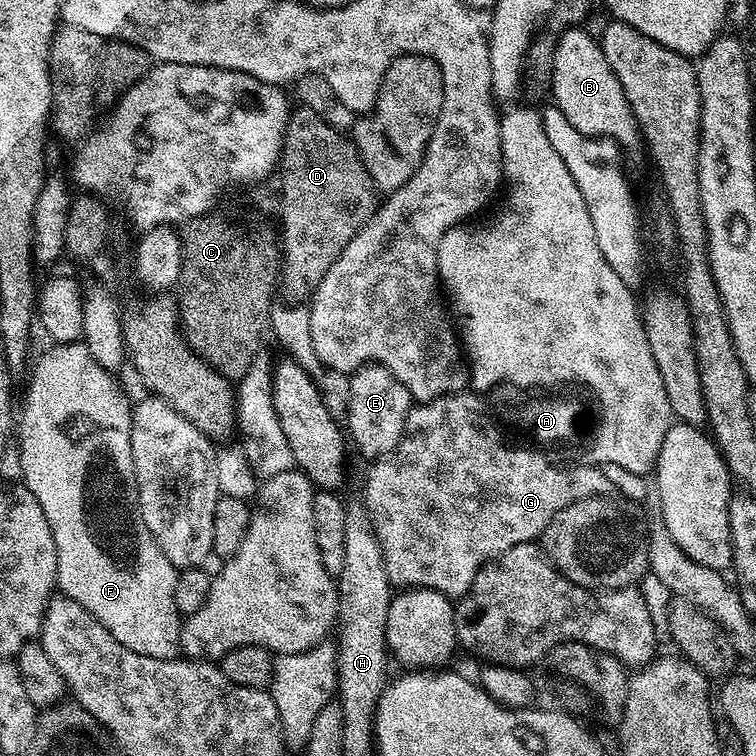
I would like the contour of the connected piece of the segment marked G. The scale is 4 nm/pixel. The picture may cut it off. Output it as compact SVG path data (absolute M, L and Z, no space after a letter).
M475 391L452 392L448 396L439 396L413 406L408 412L408 417L404 423L404 433L396 449L389 456L384 456L369 467L372 469L369 470L368 477L364 480L362 507L367 512L374 534L380 543L388 581L397 589L429 588L453 598L464 596L470 590L476 572L483 564L502 555L506 550L510 550L510 546L533 543L537 538L543 536L546 526L554 518L554 514L558 514L566 506L591 496L607 497L613 491L609 478L606 478L600 466L594 464L561 466L545 456L544 453L537 452L527 446L515 448L512 444L504 444L503 438L500 437L500 431L502 432L502 428L495 415L489 411L485 401Z

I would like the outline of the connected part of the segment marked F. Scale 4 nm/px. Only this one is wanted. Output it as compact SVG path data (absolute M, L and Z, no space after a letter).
M82 342L57 343L41 358L32 372L32 381L28 384L28 405L24 413L18 416L18 436L20 432L20 472L22 483L38 498L38 506L42 506L42 514L46 514L46 522L50 522L50 534L54 534L54 546L58 550L58 570L56 571L56 582L59 591L68 596L78 606L90 610L110 634L122 646L134 650L134 654L146 654L150 658L173 659L180 652L180 626L182 617L180 611L174 606L174 582L178 569L162 554L158 542L146 530L146 522L142 522L142 514L138 506L138 490L136 489L136 475L134 474L134 454L130 446L130 430L132 429L133 405L128 404L126 397L120 393L116 380L109 369L102 367L93 358L90 350Z

